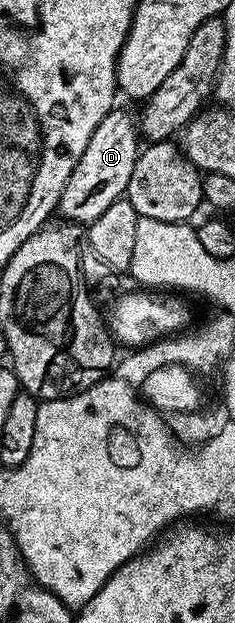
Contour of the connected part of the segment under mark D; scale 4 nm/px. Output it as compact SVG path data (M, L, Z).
M114 108L110 110L107 117L99 120L99 128L95 128L95 132L91 132L91 140L87 140L87 148L83 148L83 156L79 156L79 160L63 188L57 205L60 217L70 222L88 224L99 220L99 216L103 216L103 212L107 212L107 208L111 208L111 204L115 204L115 200L124 198L125 189L131 180L131 172L135 172L135 160L139 153L137 142L139 143L139 122L134 115L132 118L131 115L124 114L120 108Z

